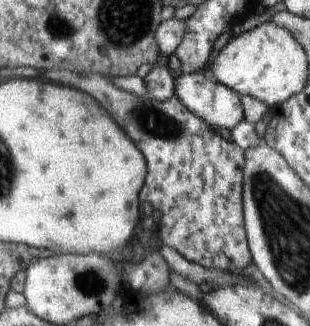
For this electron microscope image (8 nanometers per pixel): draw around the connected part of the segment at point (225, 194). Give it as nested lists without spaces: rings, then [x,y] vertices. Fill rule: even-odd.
[[[43,70],[39,79],[62,82],[94,98],[112,116],[114,122],[124,130],[128,138],[138,146],[147,162],[147,173],[139,192],[139,202],[148,202],[154,211],[160,213],[160,228],[155,232],[162,246],[170,246],[182,254],[188,262],[204,268],[218,268],[224,272],[236,272],[246,266],[253,266],[253,258],[248,246],[243,219],[243,168],[245,151],[234,140],[225,140],[215,130],[210,129],[201,118],[190,112],[182,102],[168,100],[158,102],[150,97],[139,97],[124,92],[112,84],[110,78],[97,72],[80,73],[70,70]]]

